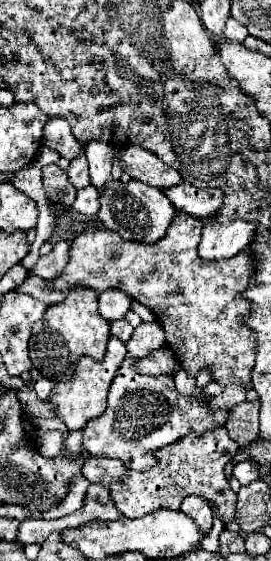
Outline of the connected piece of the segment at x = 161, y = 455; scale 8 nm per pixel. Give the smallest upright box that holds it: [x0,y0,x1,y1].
[109,428,239,522]

